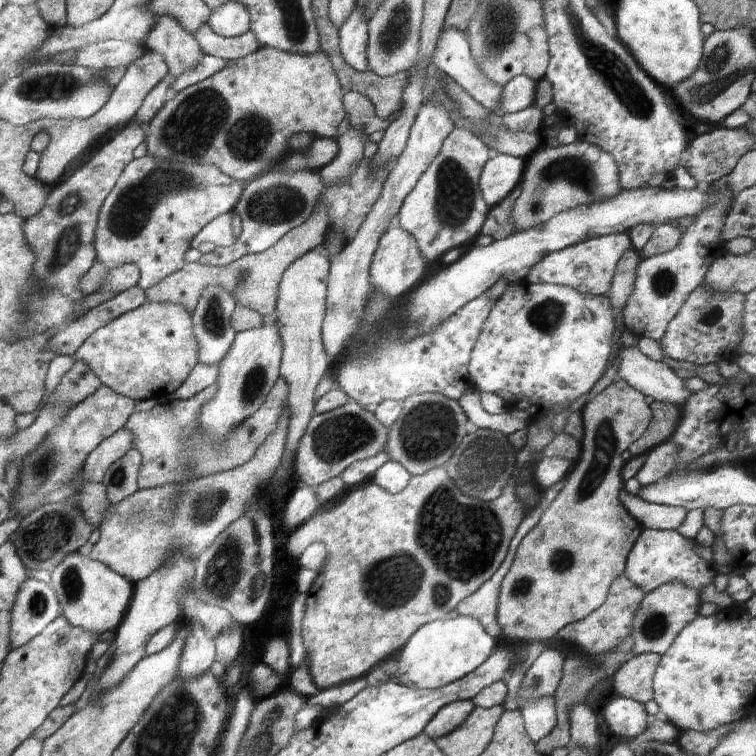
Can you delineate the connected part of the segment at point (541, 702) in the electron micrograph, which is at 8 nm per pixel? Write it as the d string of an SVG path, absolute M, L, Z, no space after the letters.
M545 695L530 703L522 712L527 734L538 742L545 738L557 724L555 698Z

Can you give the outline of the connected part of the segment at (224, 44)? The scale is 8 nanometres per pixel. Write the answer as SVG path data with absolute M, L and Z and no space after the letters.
M205 23L195 35L206 55L213 55L224 60L242 59L259 49L259 43L249 30L238 37L222 37L215 34Z

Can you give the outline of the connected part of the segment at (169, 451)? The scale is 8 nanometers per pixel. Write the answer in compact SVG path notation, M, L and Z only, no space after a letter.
M281 376L256 413L225 435L214 438L209 437L207 430L201 427L201 409L215 398L218 390L218 384L213 383L195 398L174 400L168 404L160 404L151 411L136 412L133 415L134 419L126 427L136 434L135 449L143 452L144 467L139 483L141 489L188 483L200 474L214 475L221 471L230 471L251 461L256 450L276 429L280 414L287 406L289 392L287 382Z

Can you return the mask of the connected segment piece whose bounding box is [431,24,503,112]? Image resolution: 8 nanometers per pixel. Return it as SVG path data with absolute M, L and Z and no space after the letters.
M446 24L441 31L436 53L431 57L433 64L447 76L452 77L458 86L467 92L476 102L486 107L488 112L494 111L501 102L503 86L493 82L482 70L471 54L466 34L460 33L454 28L447 28Z

